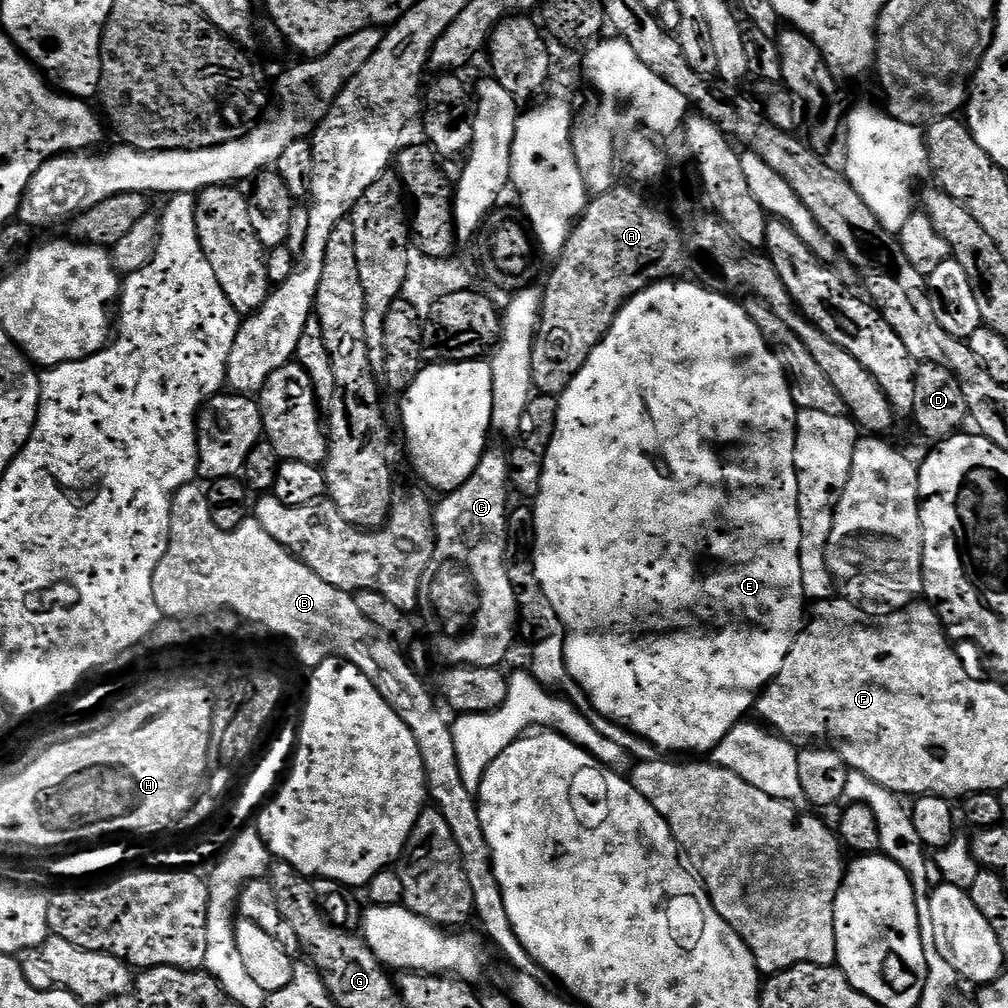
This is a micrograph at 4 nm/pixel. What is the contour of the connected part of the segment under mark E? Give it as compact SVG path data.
M684 278L659 280L656 284L649 284L636 296L631 296L624 304L624 309L614 318L608 332L594 346L588 356L587 362L578 370L578 374L566 386L566 390L558 398L558 418L554 426L554 438L550 442L550 450L546 450L546 462L542 470L540 487L534 497L534 511L536 523L534 525L534 547L532 561L534 570L538 574L538 582L550 604L558 610L560 621L564 623L564 650L565 664L569 668L572 681L588 696L591 707L606 718L614 718L614 722L621 729L638 734L646 738L661 753L676 754L672 752L704 752L711 753L712 749L726 738L726 734L734 725L745 719L747 712L751 713L756 707L756 698L782 670L782 662L786 662L786 654L790 654L790 646L798 638L801 628L806 623L806 597L802 590L802 522L798 518L798 474L794 470L794 446L796 445L796 414L797 406L792 397L792 385L788 374L784 370L784 363L773 352L766 342L762 330L750 318L747 307L743 303L731 300L720 292L711 292L700 284L687 284Z

